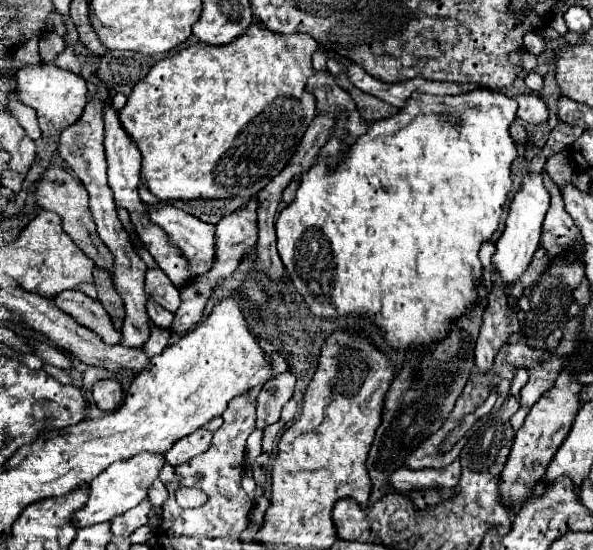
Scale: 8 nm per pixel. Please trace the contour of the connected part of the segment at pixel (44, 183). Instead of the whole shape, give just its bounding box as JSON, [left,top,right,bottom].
[37,167,113,273]

